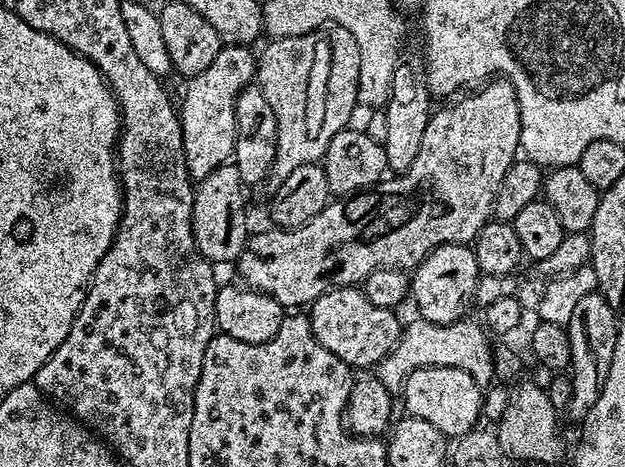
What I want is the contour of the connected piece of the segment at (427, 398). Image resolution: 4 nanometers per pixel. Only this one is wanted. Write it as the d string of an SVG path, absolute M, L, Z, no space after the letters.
M424 364L405 378L402 383L401 398L408 414L417 419L425 419L425 423L433 423L437 431L441 431L448 439L458 439L480 424L483 412L483 389L469 371L461 371L457 367L431 366Z

